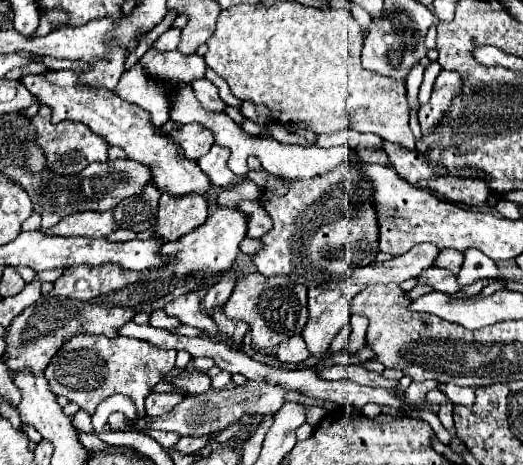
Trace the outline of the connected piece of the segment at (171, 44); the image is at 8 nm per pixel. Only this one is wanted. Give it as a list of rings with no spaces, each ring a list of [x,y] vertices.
[[[168,29],[164,35],[160,35],[150,49],[154,51],[174,51],[180,39],[180,29]]]

